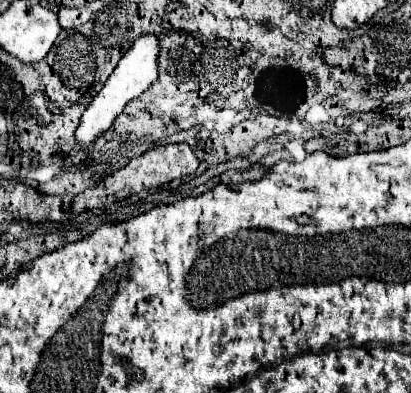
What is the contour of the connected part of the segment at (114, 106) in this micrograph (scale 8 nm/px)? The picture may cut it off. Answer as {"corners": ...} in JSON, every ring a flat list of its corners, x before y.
{"corners":[[149,34,149,36,141,36,139,40,135,40,135,44,123,54,123,58,119,60,117,68,107,78,107,82,101,88,101,92,87,106,87,110,85,110,83,118,81,118,81,124,79,124,77,132,75,132,79,144,89,146,89,142,95,142,99,138,99,134,103,134,103,132,107,132,107,128,111,128,113,120,121,114,123,106,129,100,141,96,141,92,145,92,157,80,157,54,159,54,157,36]]}

